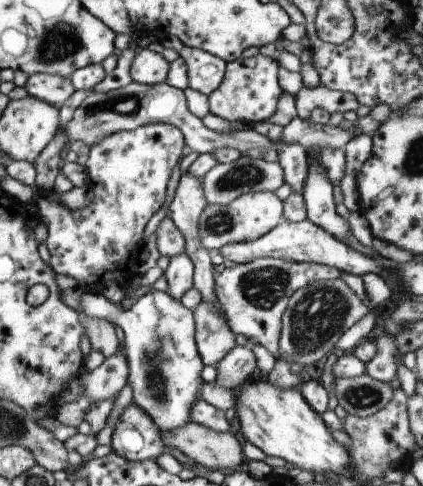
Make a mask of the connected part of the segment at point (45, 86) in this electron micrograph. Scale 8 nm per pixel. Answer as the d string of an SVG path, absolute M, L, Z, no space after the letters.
M45 73L28 76L24 87L29 96L53 105L58 103L60 106L76 91L69 78Z

